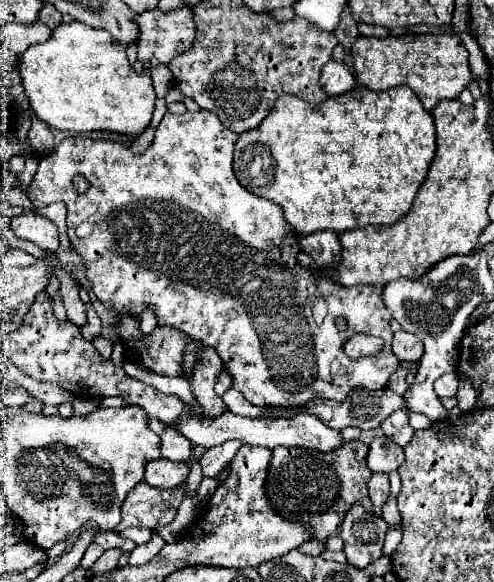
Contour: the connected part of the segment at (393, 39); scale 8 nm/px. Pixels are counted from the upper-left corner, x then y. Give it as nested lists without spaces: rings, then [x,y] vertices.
[[[406,34],[406,36],[388,36],[388,38],[370,38],[358,36],[352,44],[352,66],[356,72],[356,82],[364,84],[370,90],[386,90],[390,86],[410,86],[422,100],[426,110],[432,110],[444,98],[458,98],[462,88],[474,80],[468,66],[468,50],[462,46],[456,34]]]

